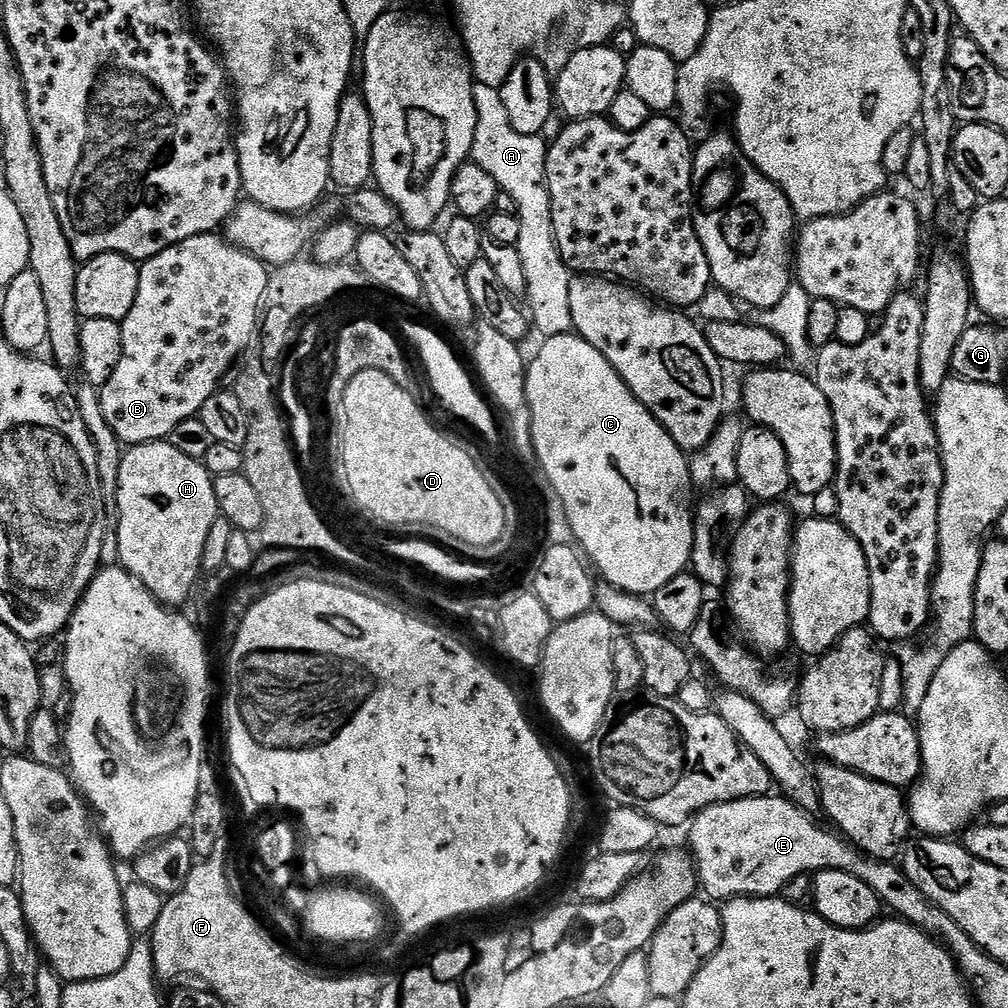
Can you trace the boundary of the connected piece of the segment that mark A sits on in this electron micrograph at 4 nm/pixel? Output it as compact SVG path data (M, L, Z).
M476 84L474 87L474 102L478 110L478 126L474 130L474 146L470 157L471 163L482 166L494 182L498 182L501 192L505 192L517 204L516 216L520 220L522 231L518 233L516 249L522 258L522 270L526 270L526 308L530 313L530 324L533 329L541 332L541 337L563 336L573 331L570 318L570 282L573 273L569 272L566 262L562 262L562 254L554 238L554 218L550 190L546 178L546 154L548 144L543 135L531 136L518 134L514 126L510 126L510 114L506 114L506 106L502 106L500 89Z

